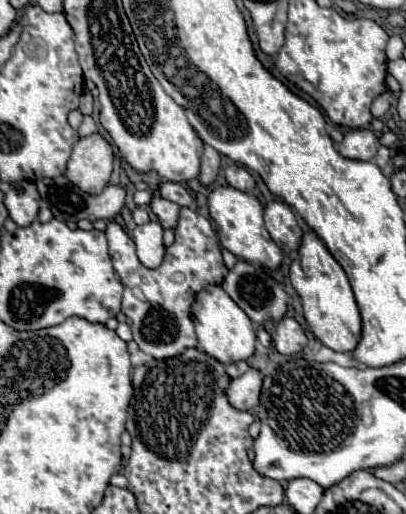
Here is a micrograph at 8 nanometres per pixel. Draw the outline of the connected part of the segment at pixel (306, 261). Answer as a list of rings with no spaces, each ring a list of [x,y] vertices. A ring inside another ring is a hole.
[[[304,231],[298,249],[298,259],[290,265],[290,281],[302,299],[304,319],[316,339],[334,351],[352,351],[360,339],[360,313],[354,301],[348,277],[340,263],[330,255],[326,245],[314,231]]]

